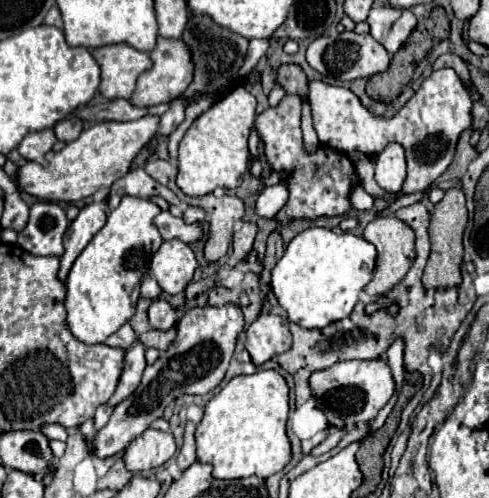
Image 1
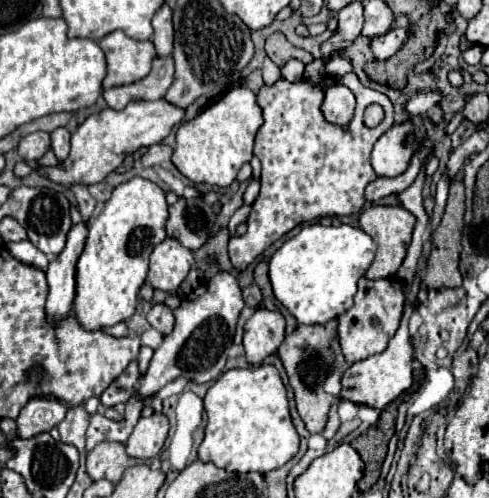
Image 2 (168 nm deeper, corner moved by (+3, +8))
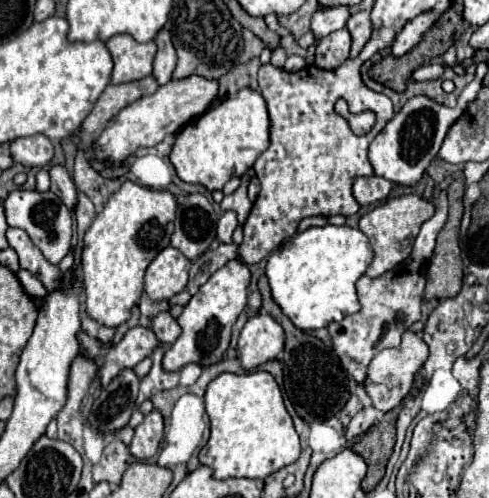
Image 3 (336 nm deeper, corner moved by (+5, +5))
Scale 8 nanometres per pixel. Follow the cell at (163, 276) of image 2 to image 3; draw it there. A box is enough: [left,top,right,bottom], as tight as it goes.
[146,247,190,301]

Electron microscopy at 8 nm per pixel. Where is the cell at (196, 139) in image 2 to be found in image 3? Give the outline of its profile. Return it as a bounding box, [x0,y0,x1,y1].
[170,87,270,191]

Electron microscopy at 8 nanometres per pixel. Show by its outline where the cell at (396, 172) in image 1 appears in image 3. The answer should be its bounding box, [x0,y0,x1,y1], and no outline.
[368,89,472,185]

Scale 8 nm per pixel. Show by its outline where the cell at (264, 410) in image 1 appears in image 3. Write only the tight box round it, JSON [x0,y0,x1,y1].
[200,373,298,479]

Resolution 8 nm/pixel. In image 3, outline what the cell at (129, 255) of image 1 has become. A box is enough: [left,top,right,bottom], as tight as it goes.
[82,181,176,327]

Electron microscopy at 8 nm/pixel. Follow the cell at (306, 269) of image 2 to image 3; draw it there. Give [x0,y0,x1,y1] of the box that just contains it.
[266,225,372,329]

